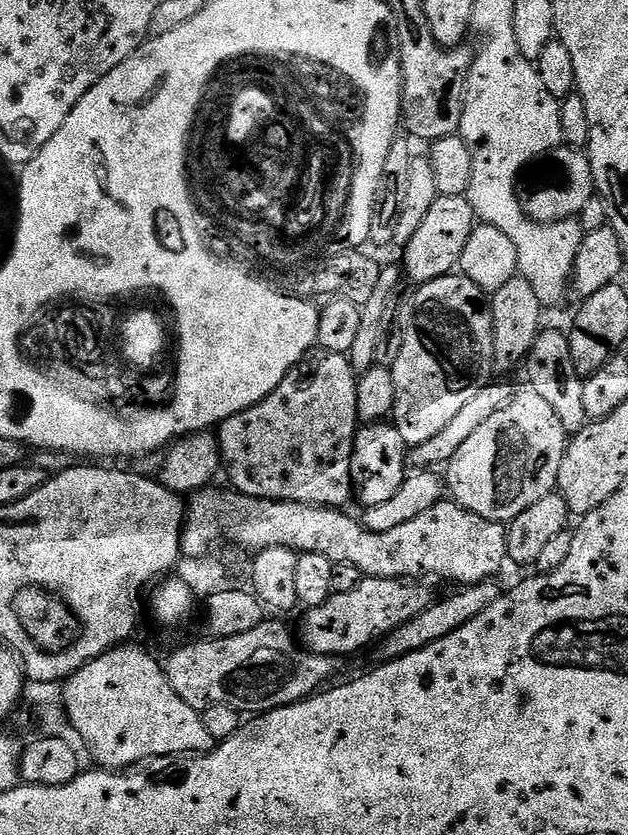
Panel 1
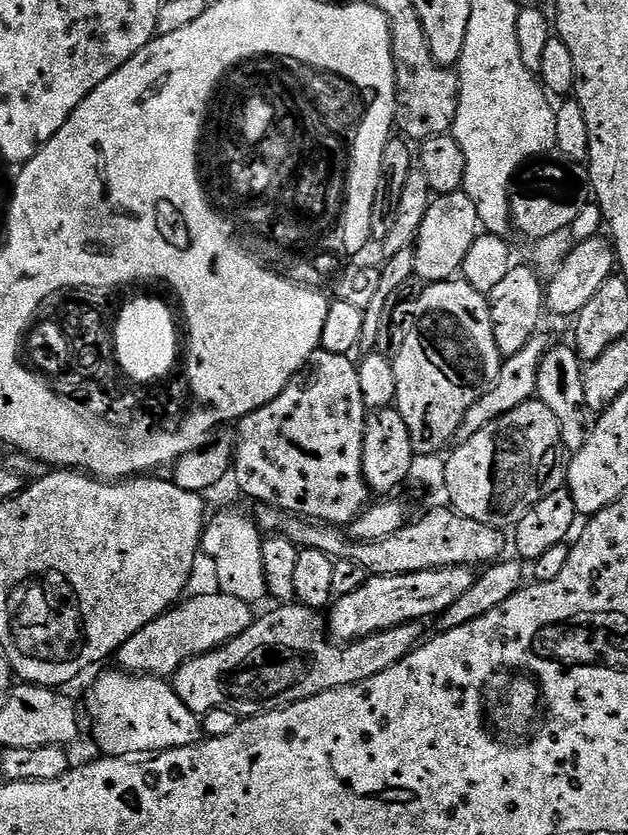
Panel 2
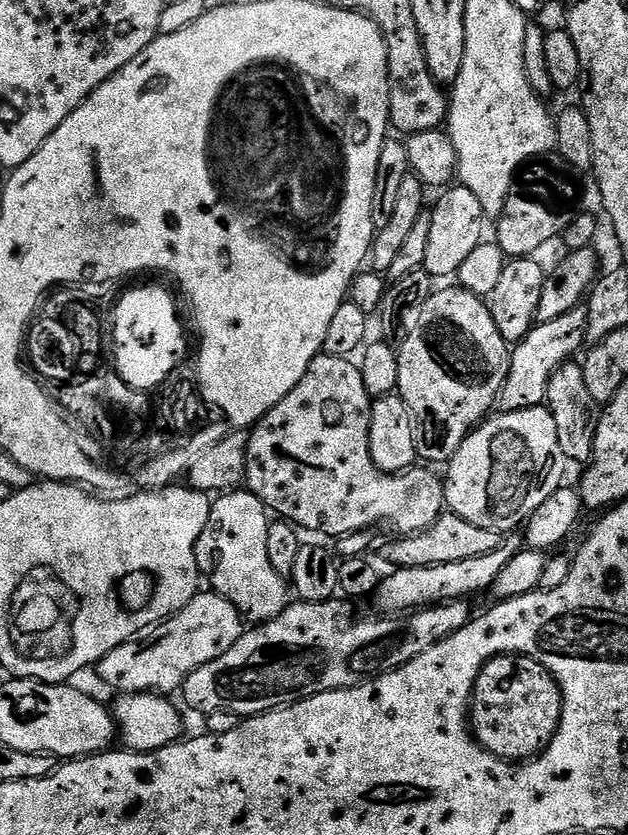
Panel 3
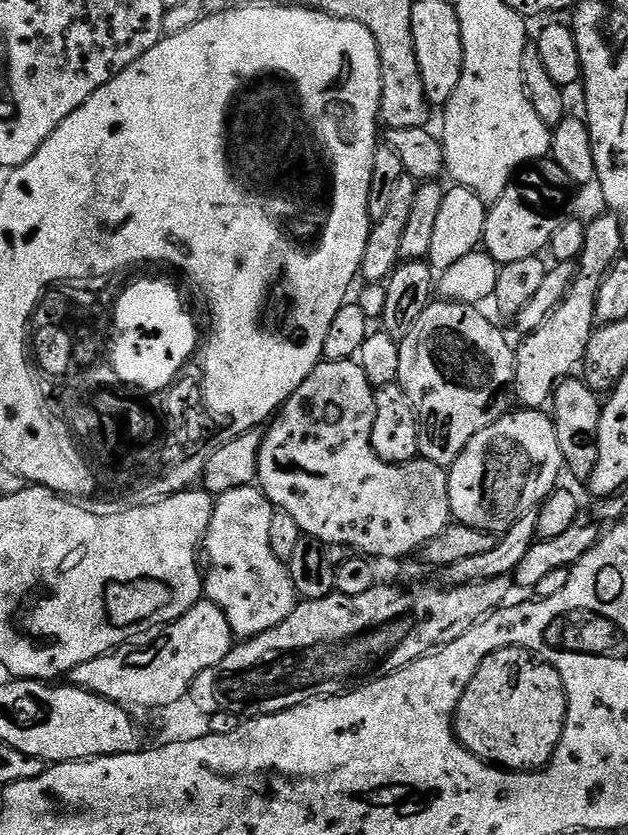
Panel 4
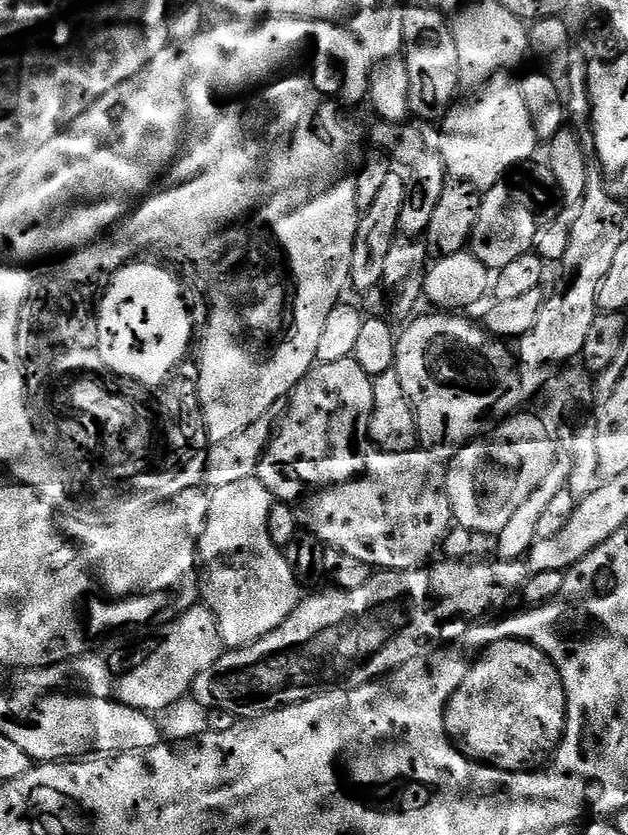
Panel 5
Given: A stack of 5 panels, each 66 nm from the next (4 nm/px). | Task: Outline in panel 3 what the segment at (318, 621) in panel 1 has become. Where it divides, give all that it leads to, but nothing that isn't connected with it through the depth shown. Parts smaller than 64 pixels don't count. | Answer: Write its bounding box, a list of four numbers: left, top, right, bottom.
[374,534,522,614]

